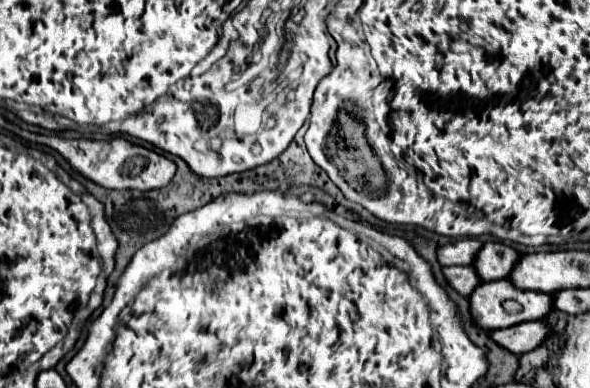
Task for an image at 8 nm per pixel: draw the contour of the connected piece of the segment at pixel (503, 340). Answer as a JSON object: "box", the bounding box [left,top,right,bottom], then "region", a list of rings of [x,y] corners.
{"box":[491,320,551,356],"region":[[[541,320],[521,322],[517,326],[491,332],[491,336],[493,336],[493,340],[497,340],[497,344],[501,344],[503,348],[509,348],[509,352],[513,352],[517,356],[541,346],[549,338],[549,334],[551,334],[549,326]]]}

